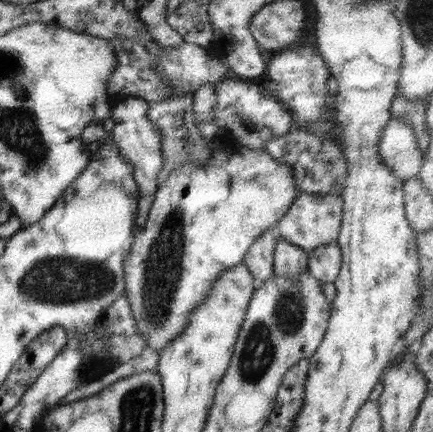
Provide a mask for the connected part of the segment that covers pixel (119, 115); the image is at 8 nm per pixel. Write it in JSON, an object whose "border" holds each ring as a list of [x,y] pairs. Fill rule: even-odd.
{"border":[[[126,96],[113,106],[110,118],[111,134],[123,158],[133,166],[133,177],[138,186],[138,206],[135,225],[140,230],[147,221],[150,207],[163,176],[163,154],[161,151],[161,130],[156,129],[148,118],[148,102],[136,96]]]}

